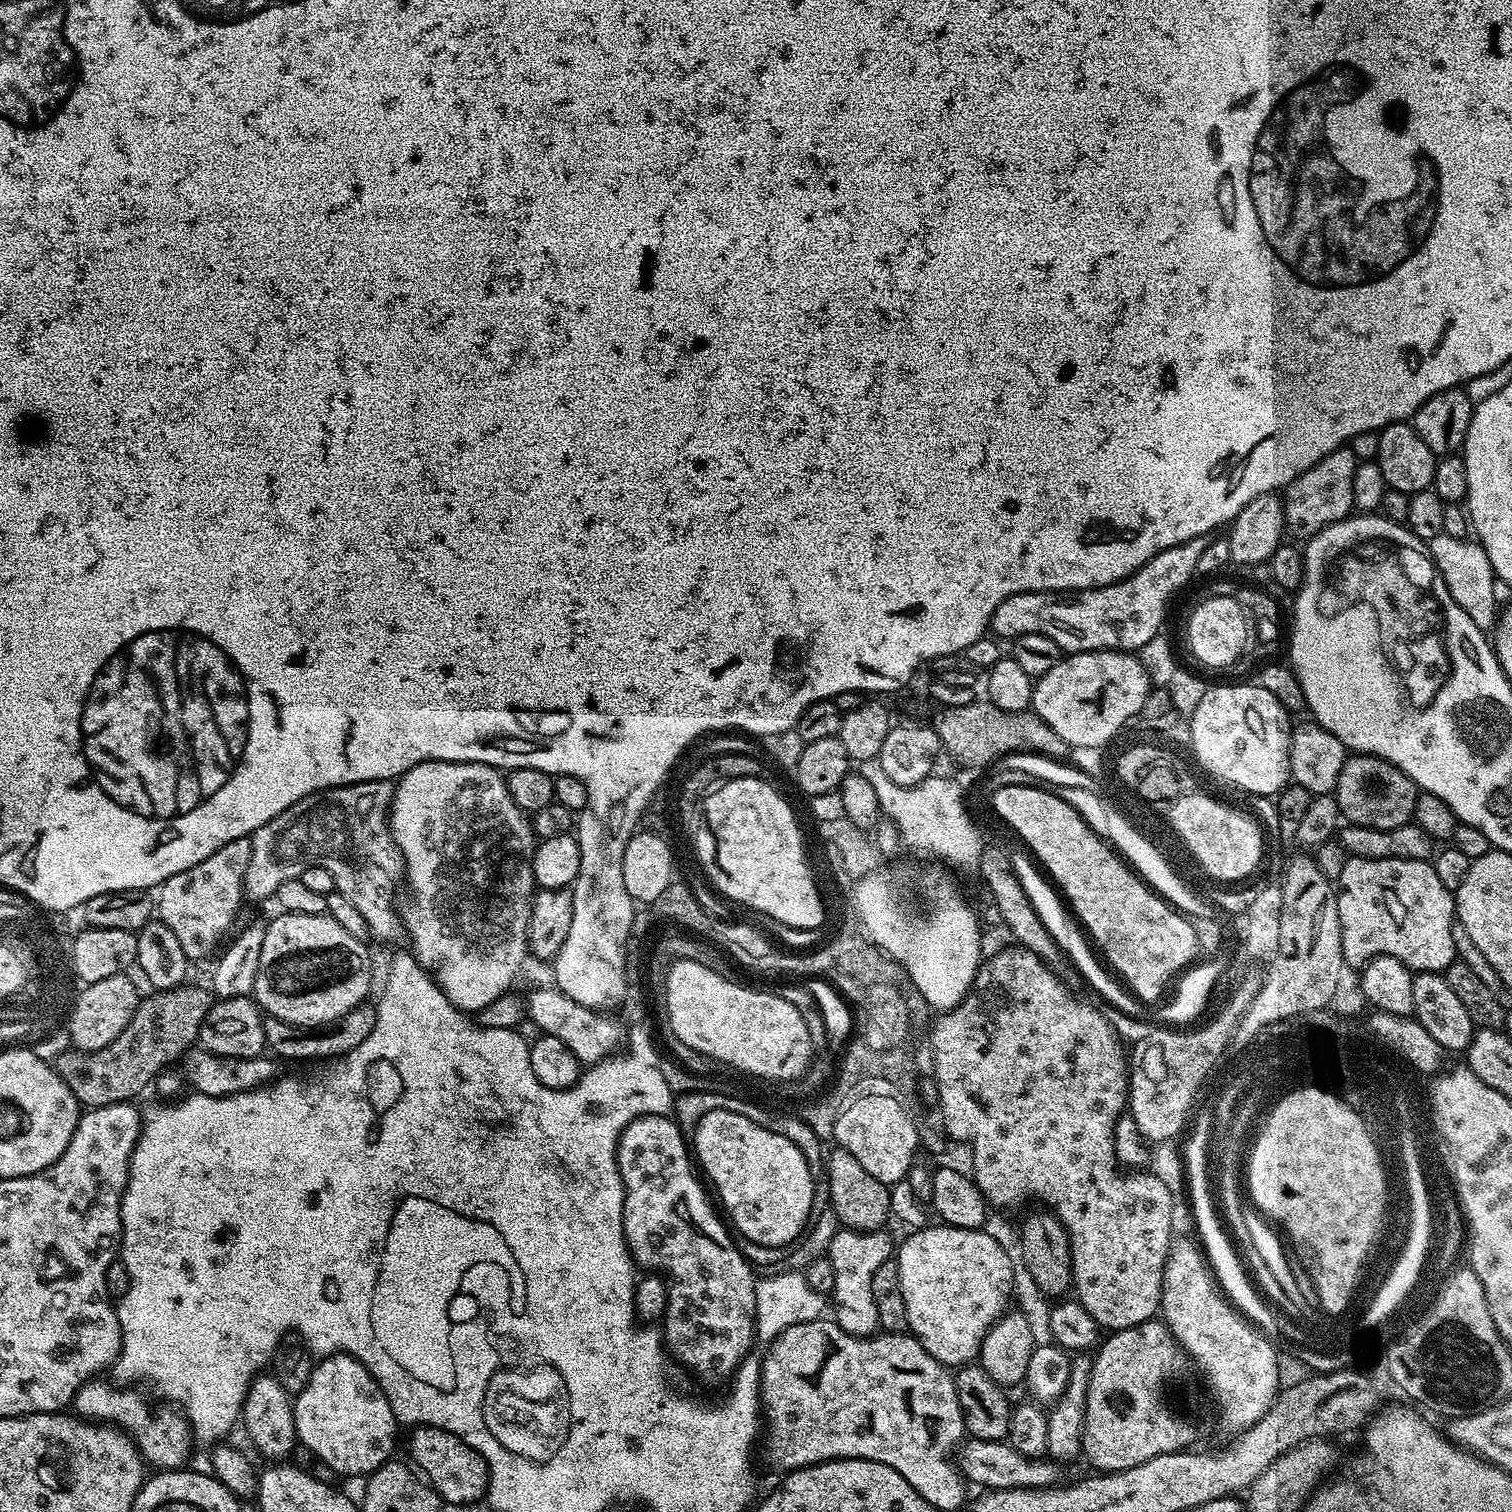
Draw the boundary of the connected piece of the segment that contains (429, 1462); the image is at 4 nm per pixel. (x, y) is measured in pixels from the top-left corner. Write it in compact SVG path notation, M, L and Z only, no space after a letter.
M429 1424L413 1427L411 1432L412 1437L408 1440L408 1452L413 1460L411 1463L418 1469L419 1475L440 1495L445 1505L472 1504L475 1500L485 1499L488 1490L488 1467L478 1450L466 1446L462 1438Z

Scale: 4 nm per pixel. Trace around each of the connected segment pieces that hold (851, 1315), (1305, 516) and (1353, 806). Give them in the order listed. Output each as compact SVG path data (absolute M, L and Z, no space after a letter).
M841 1227L839 1231L833 1234L826 1249L828 1261L834 1266L834 1286L830 1293L830 1300L836 1303L834 1319L836 1325L851 1336L870 1336L880 1328L870 1278L874 1278L874 1270L878 1270L882 1262L893 1259L894 1240L892 1244L884 1230L855 1232L853 1228Z
M1345 446L1326 454L1322 462L1310 466L1283 489L1284 523L1289 533L1311 538L1334 522L1344 520L1354 512L1354 474L1358 457Z
M1352 754L1338 774L1335 798L1348 824L1361 824L1378 830L1390 830L1409 823L1416 814L1418 789L1413 780L1388 760L1377 756Z

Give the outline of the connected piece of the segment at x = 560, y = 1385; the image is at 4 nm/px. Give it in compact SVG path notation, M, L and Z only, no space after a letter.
M547 1366L499 1372L488 1383L484 1395L484 1417L490 1434L514 1455L527 1460L553 1455L566 1442L568 1428L572 1425L562 1374Z

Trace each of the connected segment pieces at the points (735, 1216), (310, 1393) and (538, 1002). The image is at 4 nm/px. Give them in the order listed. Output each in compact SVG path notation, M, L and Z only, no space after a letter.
M719 1108L701 1118L694 1139L695 1159L698 1164L700 1159L705 1174L712 1179L712 1184L728 1211L727 1219L730 1224L732 1219L731 1227L739 1235L761 1244L762 1247L782 1247L798 1241L800 1231L810 1224L811 1202L816 1185L810 1178L810 1170L806 1166L802 1150L798 1150L798 1146L794 1146L790 1138L782 1138L782 1134L774 1134L773 1129L763 1128L742 1114Z
M337 1354L323 1357L313 1367L308 1385L295 1397L294 1411L297 1441L308 1446L319 1463L324 1463L326 1467L333 1468L344 1476L367 1477L393 1459L398 1421L378 1382L373 1380L366 1366L353 1356Z
M555 986L540 988L526 997L526 1016L529 1021L533 1020L540 1027L539 1031L543 1035L553 1036L566 1042L566 1046L570 1046L572 1053L584 1066L607 1060L617 1051L615 1048L620 1044L620 1028L608 1017L608 1014L574 1002L574 998L570 998Z

